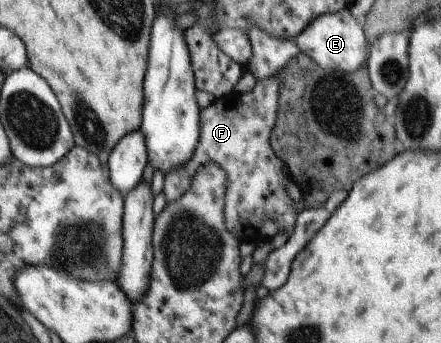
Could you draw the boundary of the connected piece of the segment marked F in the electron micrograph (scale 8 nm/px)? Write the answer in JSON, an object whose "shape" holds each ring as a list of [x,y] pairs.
{"shape":[[[277,74],[273,77],[257,82],[254,89],[248,94],[225,95],[222,99],[214,99],[205,109],[200,111],[200,141],[192,158],[178,170],[171,170],[164,175],[163,193],[166,201],[170,202],[180,198],[188,190],[192,177],[207,162],[217,162],[226,173],[226,194],[224,205],[224,218],[227,229],[237,236],[240,243],[262,244],[271,240],[278,231],[285,231],[290,237],[296,224],[296,215],[293,210],[294,202],[287,195],[286,183],[289,181],[285,175],[284,163],[275,155],[270,144],[272,129],[276,122],[279,90]]]}

